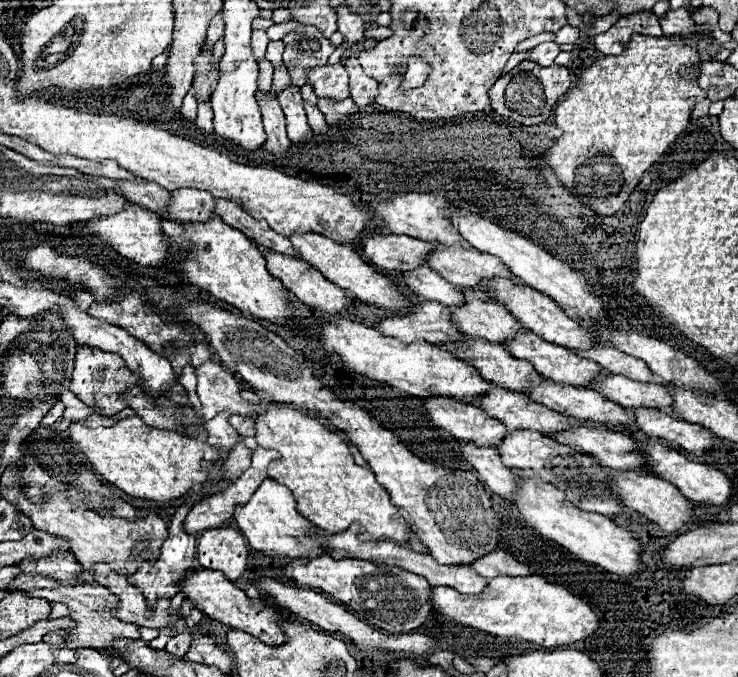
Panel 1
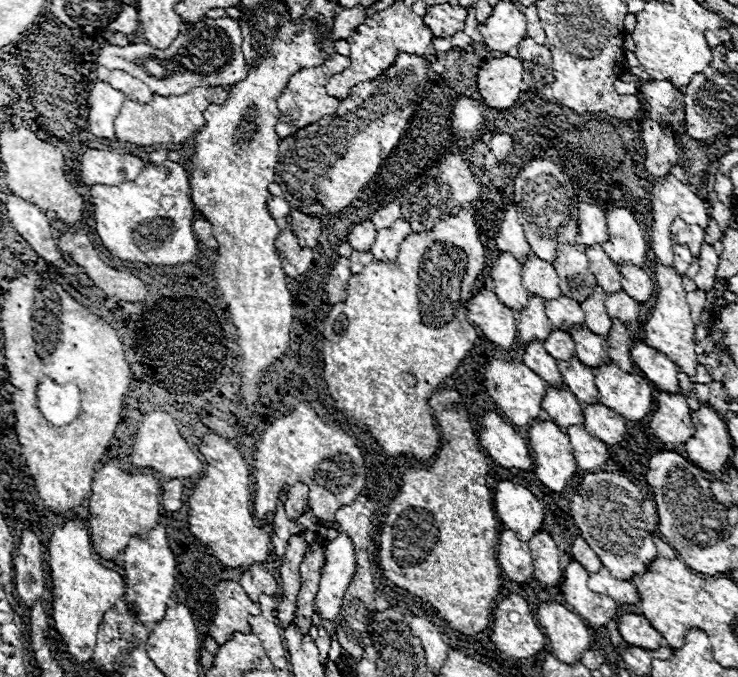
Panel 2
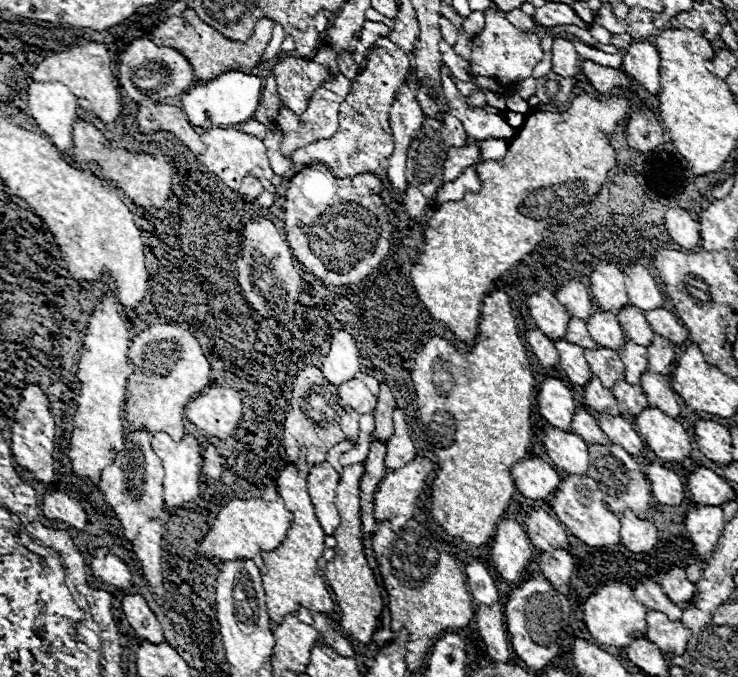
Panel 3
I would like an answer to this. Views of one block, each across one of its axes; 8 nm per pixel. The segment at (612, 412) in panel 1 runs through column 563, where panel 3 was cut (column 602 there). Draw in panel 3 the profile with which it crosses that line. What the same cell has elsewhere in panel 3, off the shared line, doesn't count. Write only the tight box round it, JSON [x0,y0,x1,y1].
[582,376,618,414]

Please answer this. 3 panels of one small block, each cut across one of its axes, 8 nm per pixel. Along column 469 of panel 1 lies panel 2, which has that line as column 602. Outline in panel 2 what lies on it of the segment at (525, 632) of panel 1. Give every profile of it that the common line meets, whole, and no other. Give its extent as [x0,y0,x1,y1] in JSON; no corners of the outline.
[562,560,618,626]

